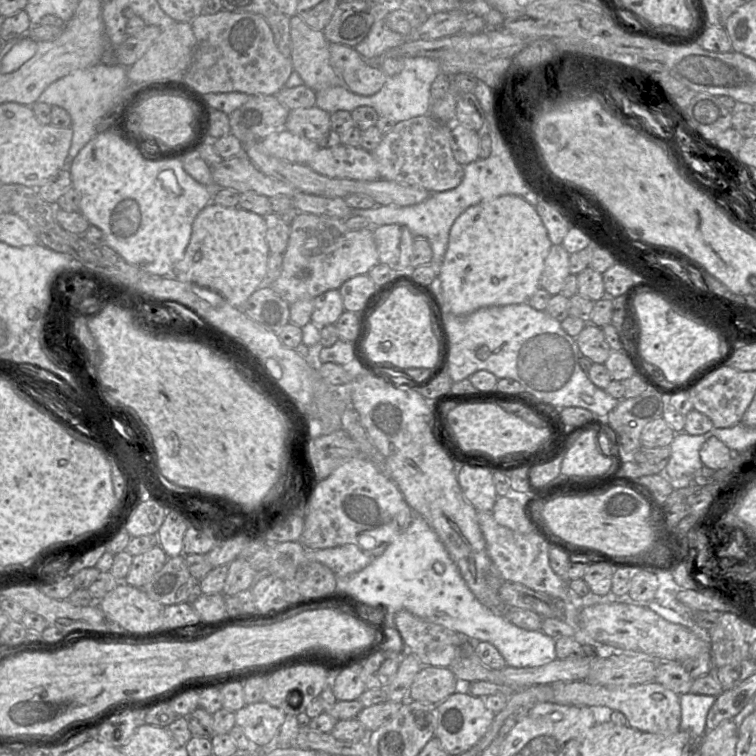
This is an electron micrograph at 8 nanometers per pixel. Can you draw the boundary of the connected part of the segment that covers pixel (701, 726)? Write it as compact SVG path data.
M698 694L679 695L681 707L680 730L688 732L693 740L699 740L706 732L706 717L716 697Z

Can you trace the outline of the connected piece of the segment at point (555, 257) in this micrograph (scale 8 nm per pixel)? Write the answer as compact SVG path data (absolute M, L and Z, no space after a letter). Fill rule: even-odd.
M552 245L545 259L544 270L540 279L543 287L551 295L559 294L569 272L570 254L560 245Z

